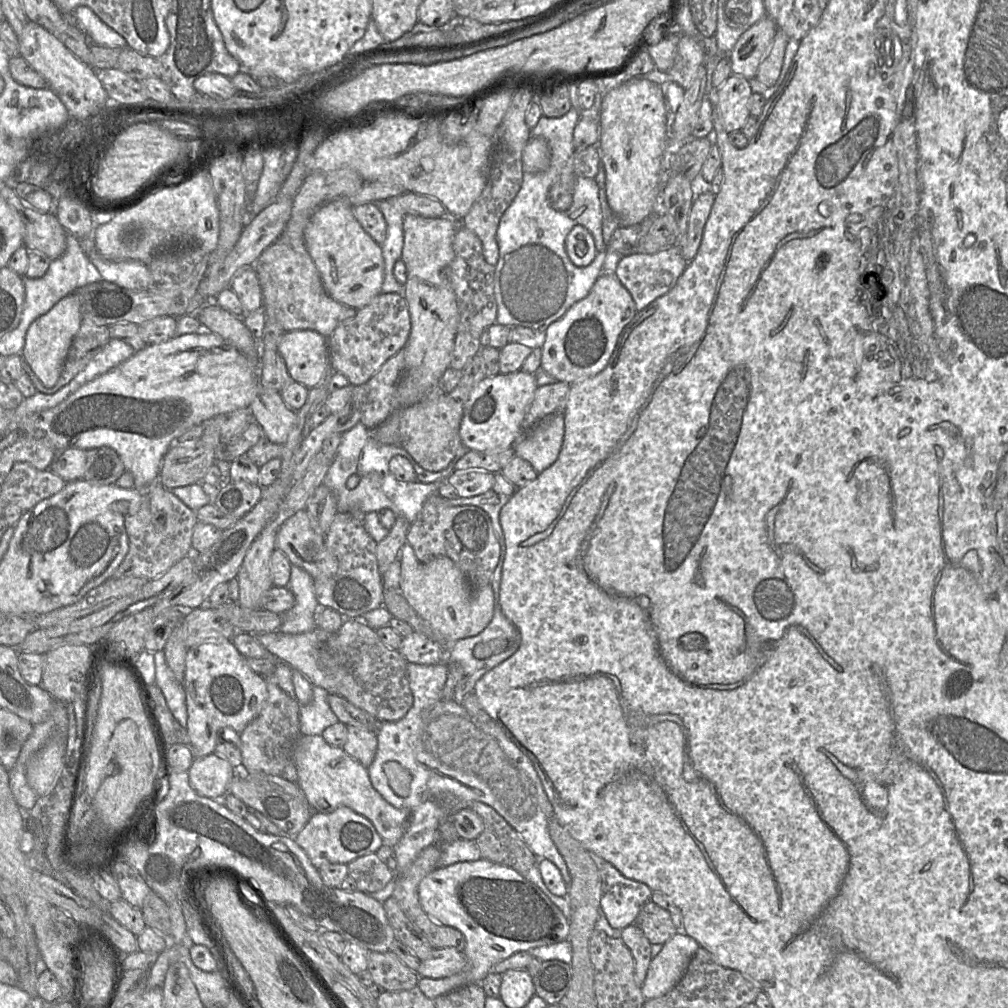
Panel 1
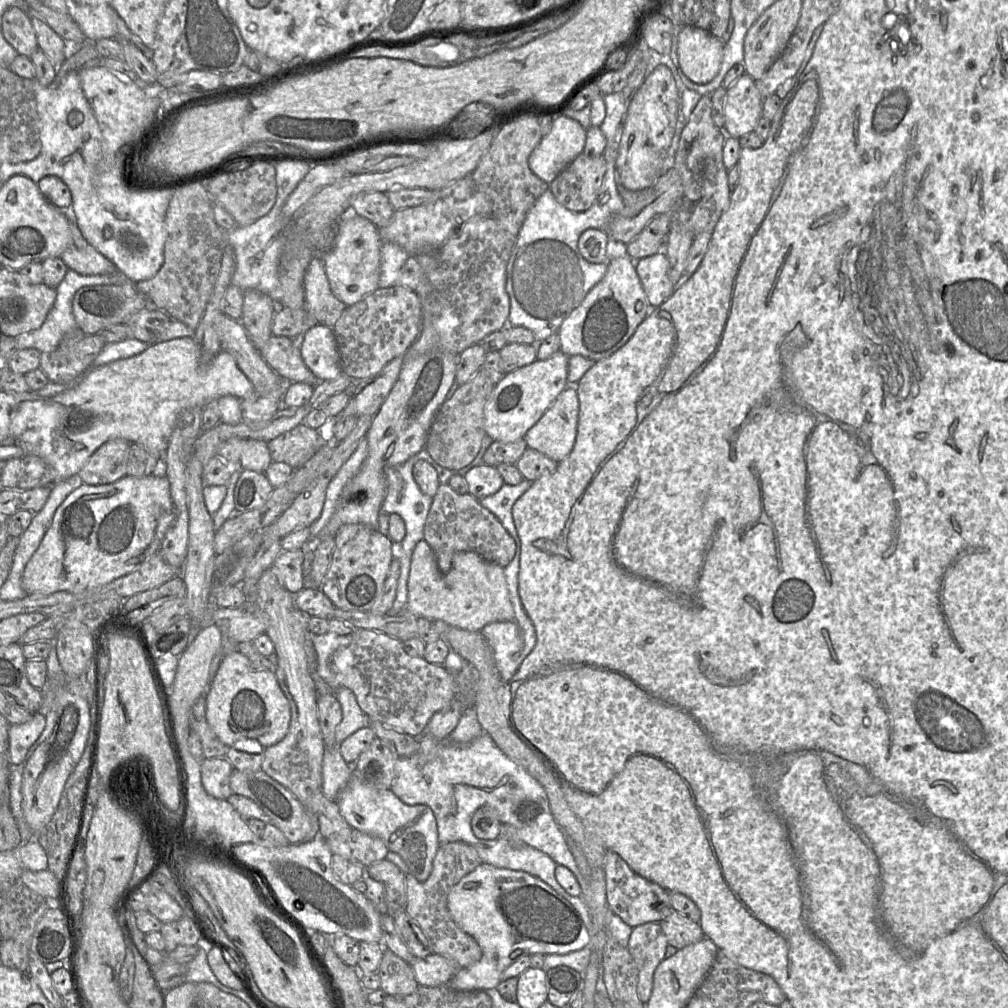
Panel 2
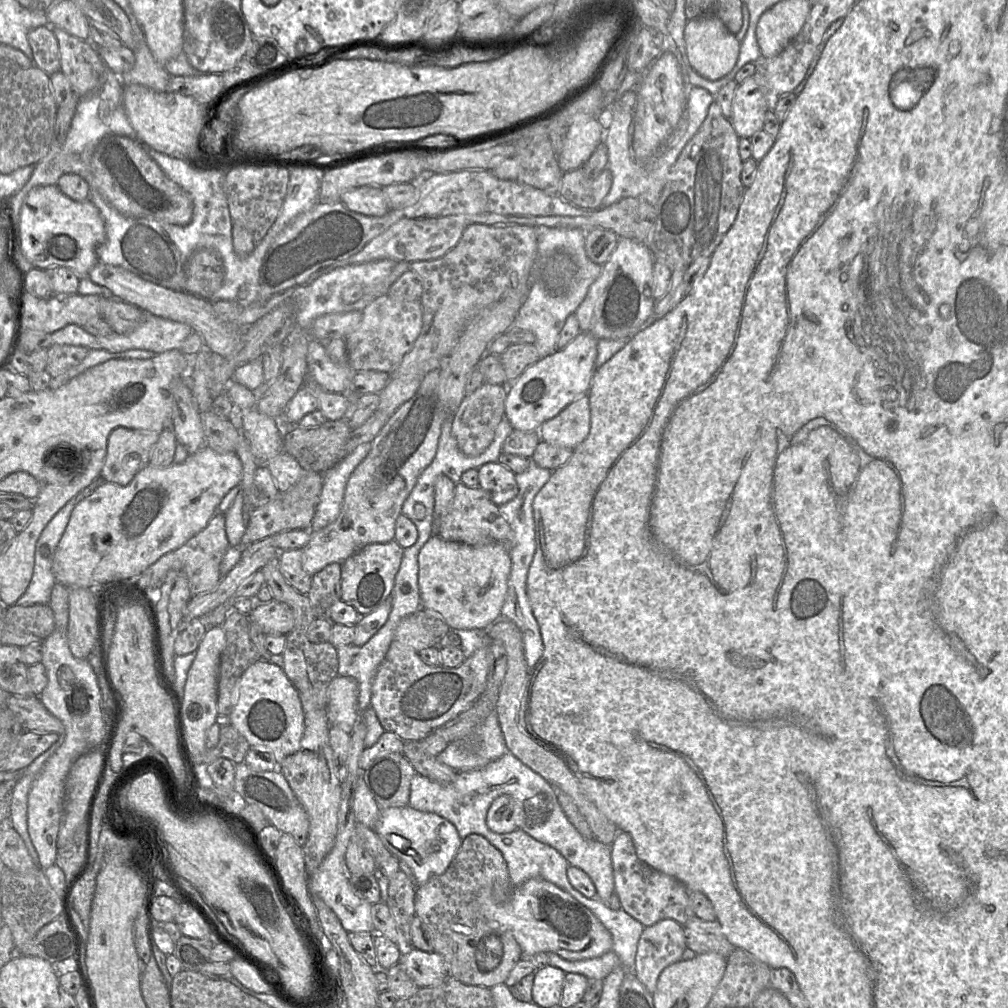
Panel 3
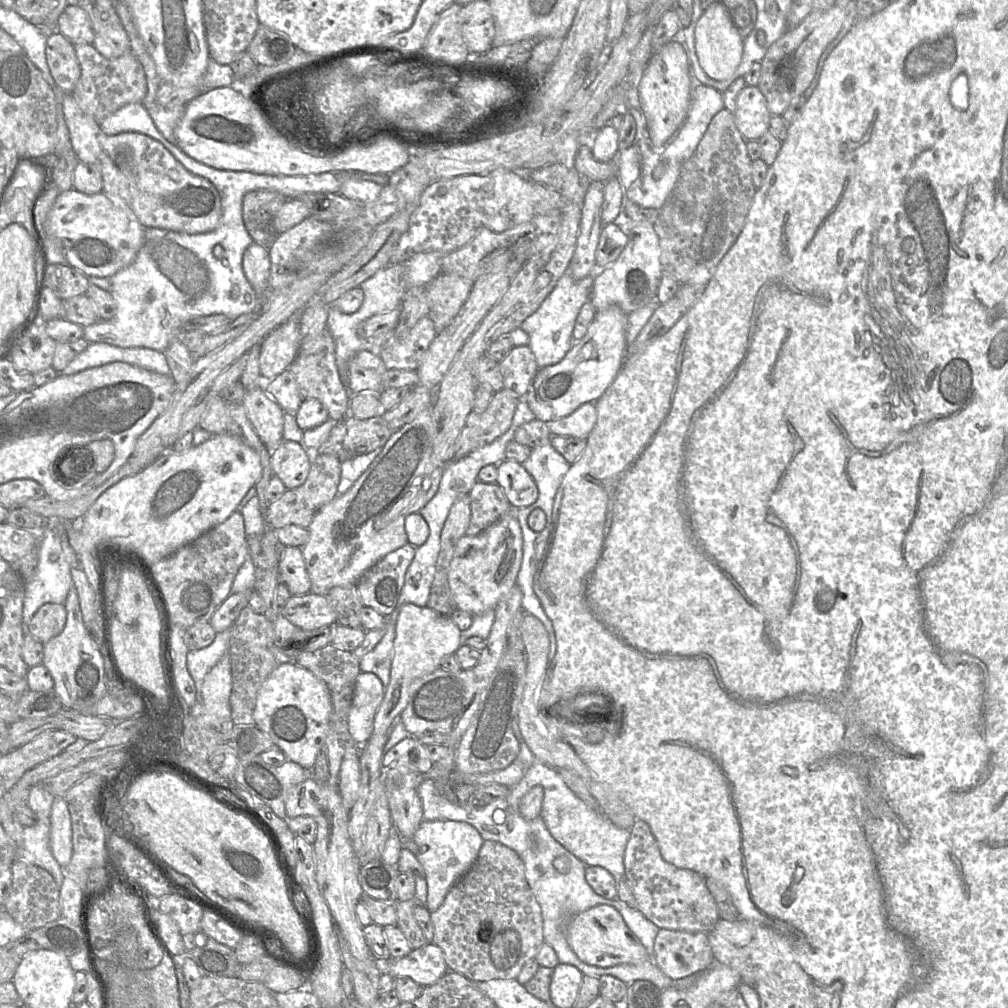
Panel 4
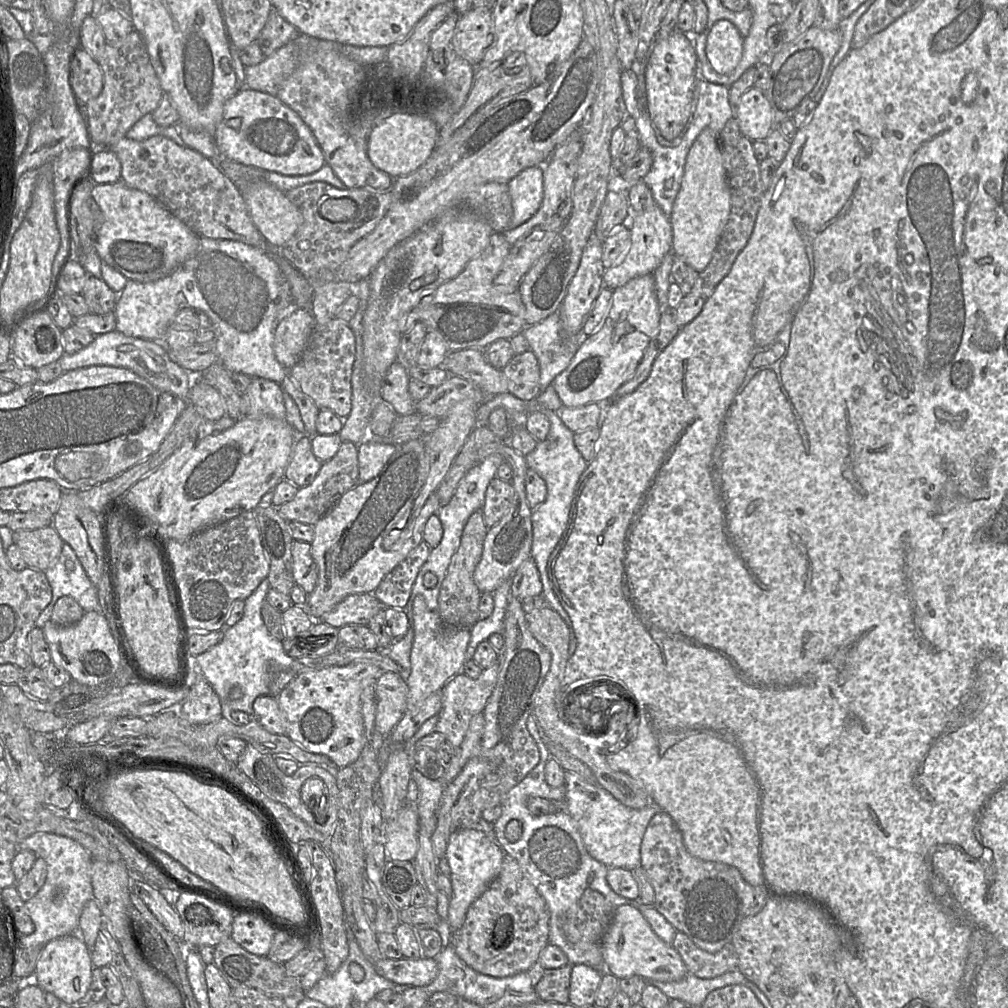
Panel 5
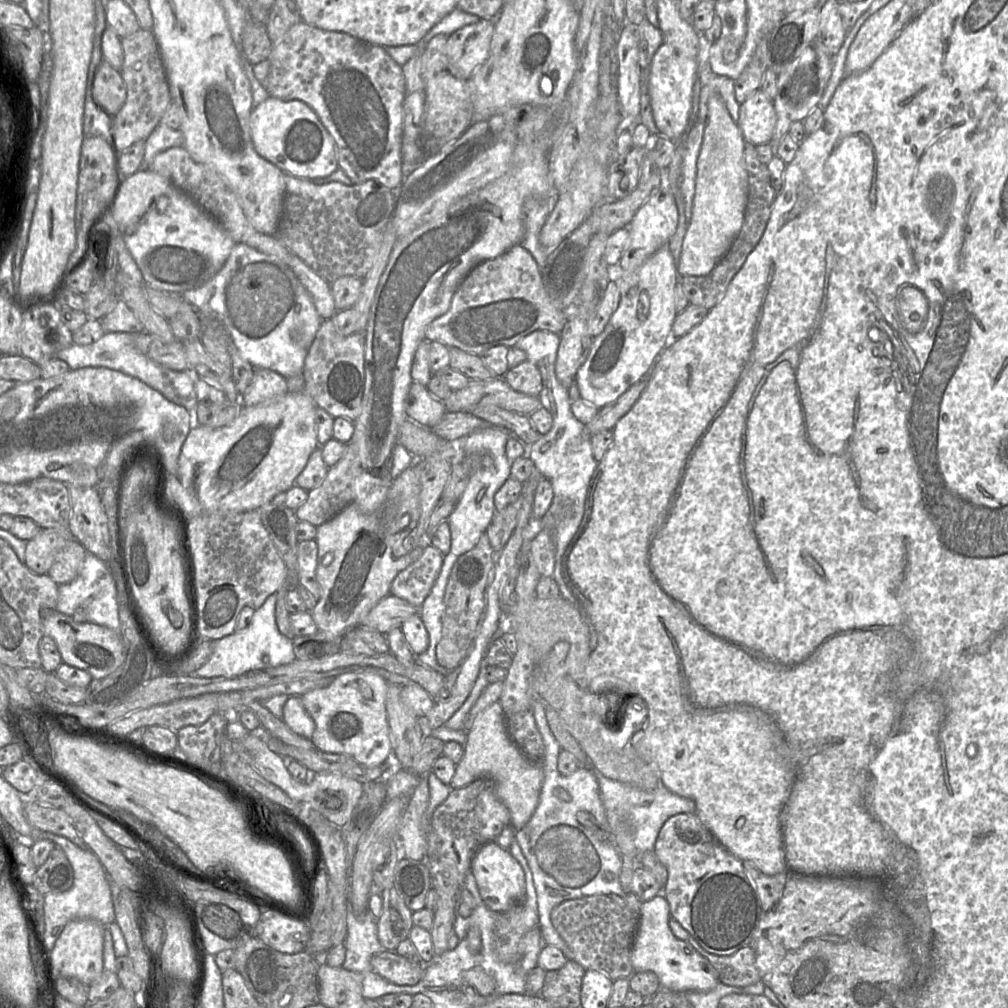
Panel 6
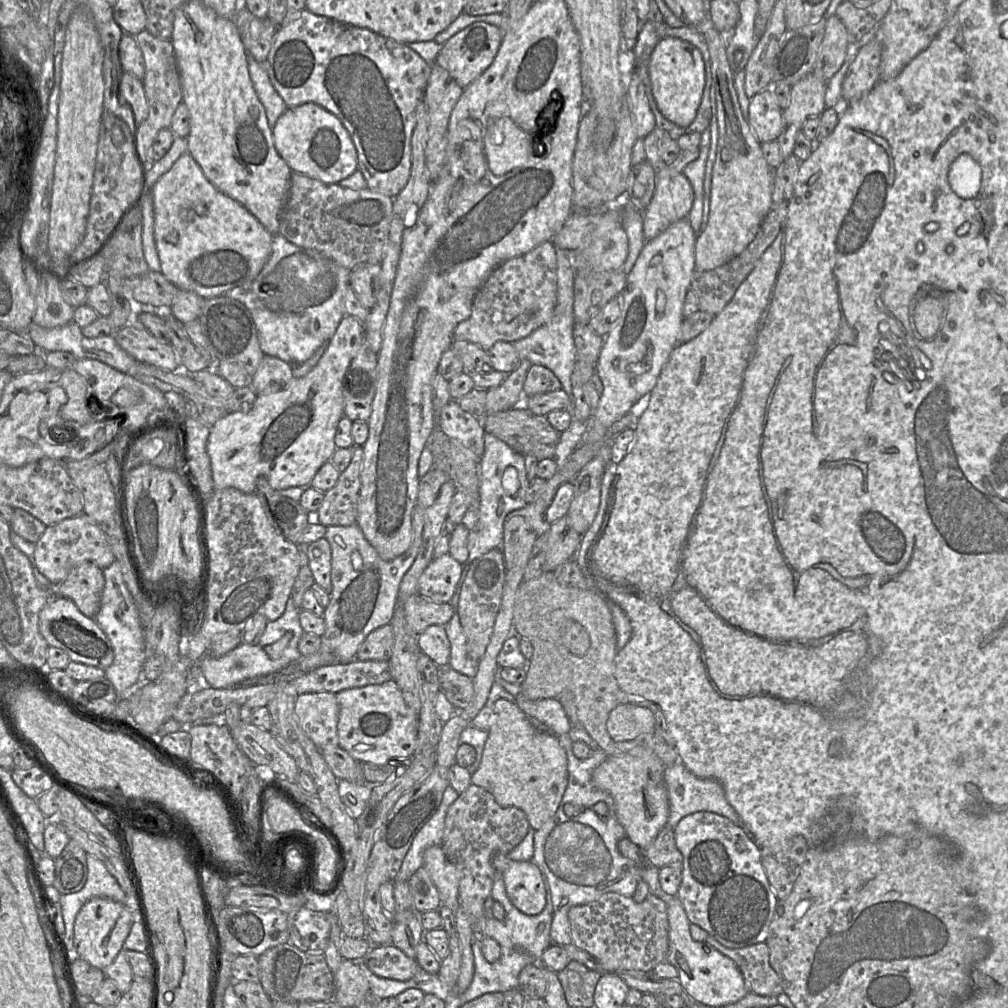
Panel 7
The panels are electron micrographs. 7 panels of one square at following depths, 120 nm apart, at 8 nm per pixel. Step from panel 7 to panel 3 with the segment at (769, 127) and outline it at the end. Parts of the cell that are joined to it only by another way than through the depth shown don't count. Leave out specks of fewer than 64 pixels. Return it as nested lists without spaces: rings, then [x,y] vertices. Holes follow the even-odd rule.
[[[753,76],[738,85],[732,101],[730,120],[740,138],[750,138],[762,130],[767,111],[765,98]]]

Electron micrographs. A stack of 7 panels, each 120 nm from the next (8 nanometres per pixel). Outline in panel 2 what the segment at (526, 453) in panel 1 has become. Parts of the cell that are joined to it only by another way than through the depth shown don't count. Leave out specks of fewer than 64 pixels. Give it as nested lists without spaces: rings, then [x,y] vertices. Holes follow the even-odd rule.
[[[568,386],[527,431],[524,436],[527,447],[560,463],[575,445],[578,419],[577,389],[575,386]]]

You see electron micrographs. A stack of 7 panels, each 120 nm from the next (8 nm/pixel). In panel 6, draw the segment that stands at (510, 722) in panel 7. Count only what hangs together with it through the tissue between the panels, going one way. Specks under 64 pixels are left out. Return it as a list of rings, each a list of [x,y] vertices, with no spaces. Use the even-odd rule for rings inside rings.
[[[498,701],[476,715],[467,736],[463,758],[456,764],[455,774],[449,785],[457,789],[478,778],[490,778],[495,784],[497,796],[509,809],[511,826],[514,829],[526,827],[540,801],[544,780],[542,765],[529,761],[512,741],[506,729],[503,708]]]

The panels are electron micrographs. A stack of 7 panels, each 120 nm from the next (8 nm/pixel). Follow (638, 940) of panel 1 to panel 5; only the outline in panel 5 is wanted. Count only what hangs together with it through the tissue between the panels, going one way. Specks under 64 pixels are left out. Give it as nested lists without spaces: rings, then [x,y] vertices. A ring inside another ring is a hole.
[[[677,932],[671,945],[680,954],[690,976],[715,978],[730,971],[738,971],[738,957],[731,943],[719,952],[710,953],[699,948],[684,933]]]

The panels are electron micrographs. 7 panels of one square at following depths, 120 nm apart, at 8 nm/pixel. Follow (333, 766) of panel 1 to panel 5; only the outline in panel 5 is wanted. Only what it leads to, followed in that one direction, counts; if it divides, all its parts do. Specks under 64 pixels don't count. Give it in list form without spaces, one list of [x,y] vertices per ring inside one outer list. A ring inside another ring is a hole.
[[[477,828],[458,829],[451,834],[444,859],[450,869],[452,894],[449,901],[447,917],[443,920],[451,925],[453,931],[456,931],[463,925],[470,905],[485,891],[489,883],[498,875],[504,854],[504,851],[497,842],[490,839],[486,833]]]

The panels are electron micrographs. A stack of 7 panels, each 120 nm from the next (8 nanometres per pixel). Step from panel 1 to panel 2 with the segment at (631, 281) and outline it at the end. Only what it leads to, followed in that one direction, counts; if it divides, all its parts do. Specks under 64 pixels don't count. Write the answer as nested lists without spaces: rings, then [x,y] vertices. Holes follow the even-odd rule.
[[[663,251],[635,260],[635,269],[653,307],[663,304],[676,288],[670,281],[669,261]]]

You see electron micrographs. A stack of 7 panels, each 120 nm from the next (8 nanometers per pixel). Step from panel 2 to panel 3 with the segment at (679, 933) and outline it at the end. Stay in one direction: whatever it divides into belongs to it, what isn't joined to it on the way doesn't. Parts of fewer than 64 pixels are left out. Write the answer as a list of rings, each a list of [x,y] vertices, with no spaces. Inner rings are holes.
[[[693,916],[683,928],[687,948],[696,954],[714,952],[727,958],[737,949],[726,938],[718,921],[704,921]]]

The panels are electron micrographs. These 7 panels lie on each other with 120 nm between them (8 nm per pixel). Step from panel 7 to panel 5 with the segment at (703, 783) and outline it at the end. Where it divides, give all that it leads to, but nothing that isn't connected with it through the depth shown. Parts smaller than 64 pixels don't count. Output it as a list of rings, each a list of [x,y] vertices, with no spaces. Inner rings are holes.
[[[565,771],[566,796],[564,800],[565,811],[577,822],[579,832],[588,853],[608,868],[622,868],[633,873],[640,866],[641,842],[647,826],[652,817],[663,812],[659,806],[652,803],[643,809],[632,809],[619,802],[610,792],[596,783],[585,781],[580,775]]]

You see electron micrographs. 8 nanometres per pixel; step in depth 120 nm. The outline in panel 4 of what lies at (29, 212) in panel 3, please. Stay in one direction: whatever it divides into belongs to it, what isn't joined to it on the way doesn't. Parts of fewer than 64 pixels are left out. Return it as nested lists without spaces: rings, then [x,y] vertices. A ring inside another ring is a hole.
[[[71,189],[55,198],[37,239],[46,264],[67,264],[88,278],[110,278],[133,263],[145,229],[119,198],[110,198],[103,191],[88,195]]]

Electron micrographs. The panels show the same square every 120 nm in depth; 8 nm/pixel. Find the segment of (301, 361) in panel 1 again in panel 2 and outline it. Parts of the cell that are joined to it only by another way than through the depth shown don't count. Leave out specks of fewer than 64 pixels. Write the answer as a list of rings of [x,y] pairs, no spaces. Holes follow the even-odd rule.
[[[318,324],[309,329],[300,340],[302,359],[321,382],[333,380],[342,374],[333,328]]]

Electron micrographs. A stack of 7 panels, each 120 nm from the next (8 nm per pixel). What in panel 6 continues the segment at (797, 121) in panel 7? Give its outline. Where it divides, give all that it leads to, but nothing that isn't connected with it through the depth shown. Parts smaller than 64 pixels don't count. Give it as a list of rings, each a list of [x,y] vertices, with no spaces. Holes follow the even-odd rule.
[[[813,43],[776,75],[777,93],[772,102],[776,111],[777,121],[772,143],[777,144],[788,134],[792,122],[803,120],[818,106],[831,75],[834,58],[835,56],[829,55]]]

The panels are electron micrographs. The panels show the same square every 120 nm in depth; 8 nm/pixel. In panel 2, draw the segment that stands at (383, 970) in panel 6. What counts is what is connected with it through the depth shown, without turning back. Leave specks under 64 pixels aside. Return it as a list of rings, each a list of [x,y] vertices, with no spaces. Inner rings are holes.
[[[432,953],[425,958],[415,958],[409,964],[420,986],[446,985],[456,973],[454,962],[436,953]]]

